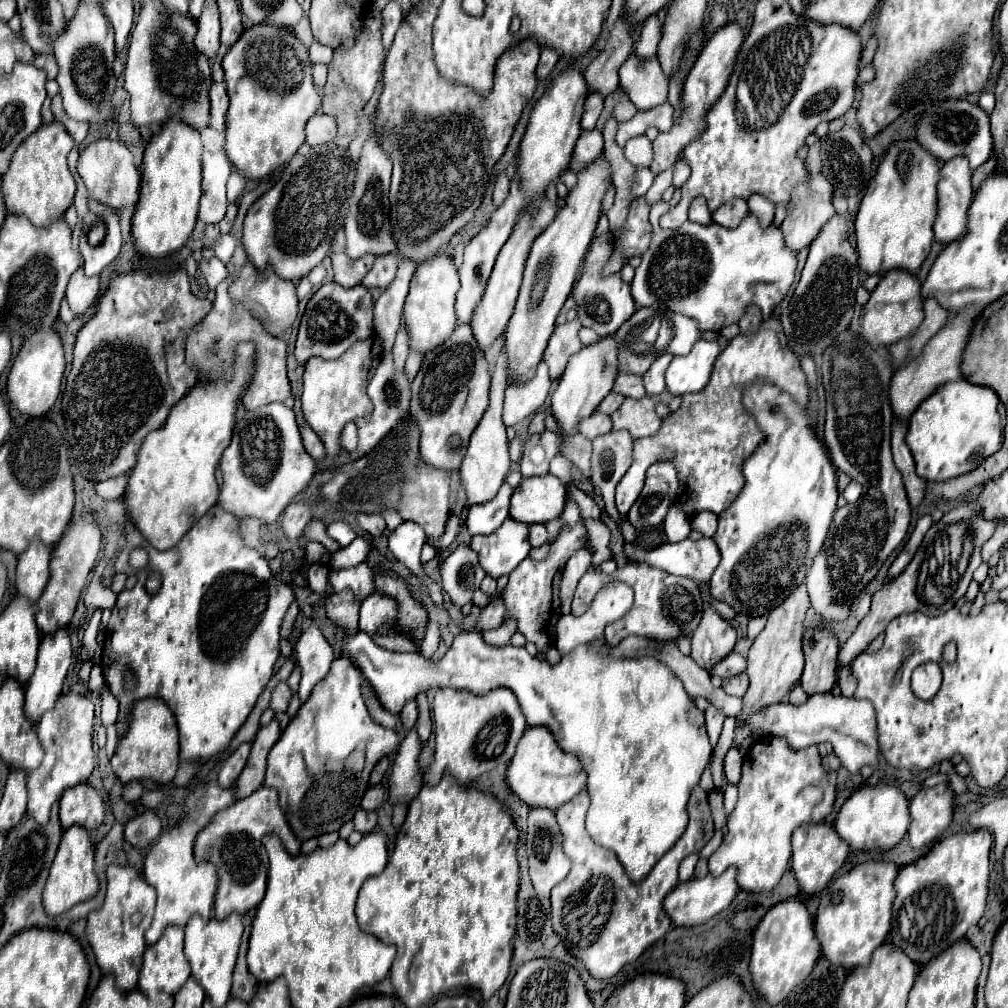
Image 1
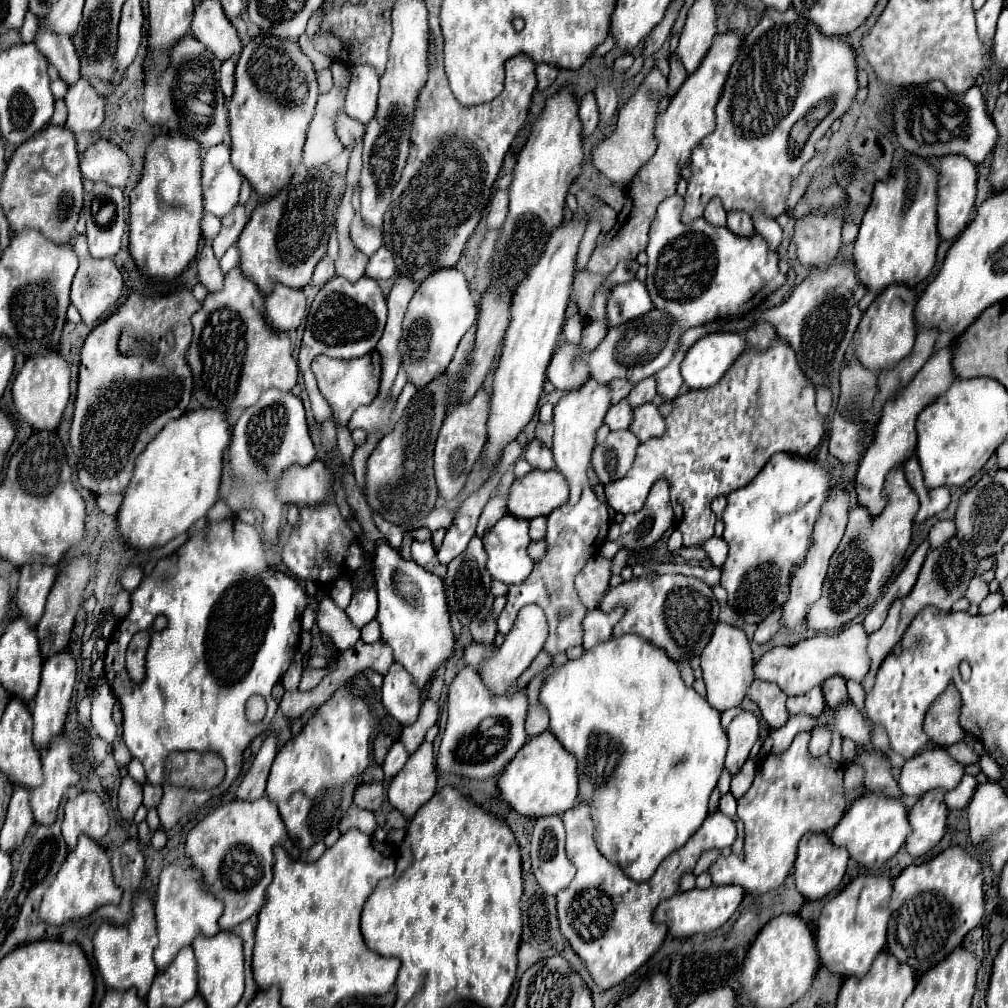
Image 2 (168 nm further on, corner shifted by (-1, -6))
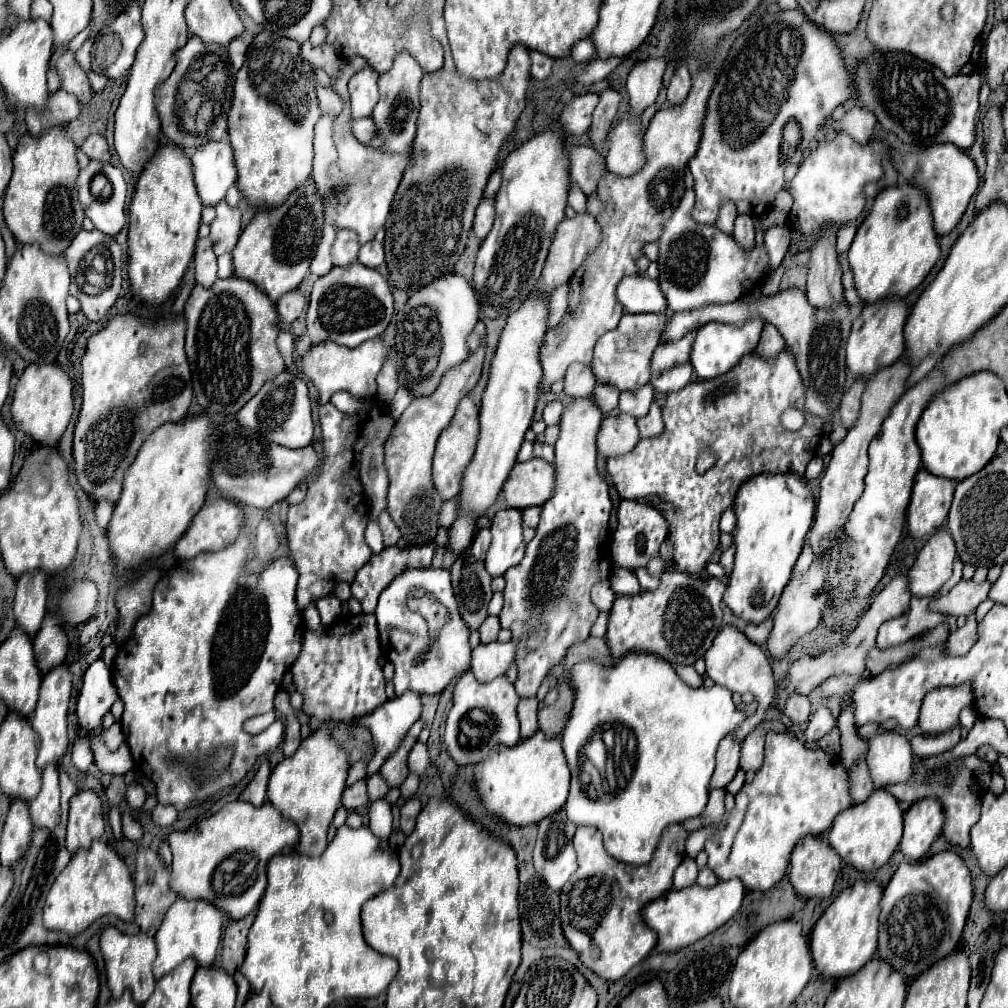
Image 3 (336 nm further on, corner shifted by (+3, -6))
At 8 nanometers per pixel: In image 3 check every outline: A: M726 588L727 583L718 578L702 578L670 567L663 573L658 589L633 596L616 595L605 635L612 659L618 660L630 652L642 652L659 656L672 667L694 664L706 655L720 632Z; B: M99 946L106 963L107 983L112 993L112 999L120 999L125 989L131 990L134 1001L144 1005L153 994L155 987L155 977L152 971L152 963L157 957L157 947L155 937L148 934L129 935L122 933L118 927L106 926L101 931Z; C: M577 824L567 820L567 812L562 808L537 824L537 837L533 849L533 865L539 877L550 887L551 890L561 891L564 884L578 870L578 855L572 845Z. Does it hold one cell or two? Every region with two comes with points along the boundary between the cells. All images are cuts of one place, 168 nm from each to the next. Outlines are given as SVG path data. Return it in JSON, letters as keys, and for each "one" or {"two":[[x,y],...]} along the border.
{"A":"one","B":"one","C":"one"}

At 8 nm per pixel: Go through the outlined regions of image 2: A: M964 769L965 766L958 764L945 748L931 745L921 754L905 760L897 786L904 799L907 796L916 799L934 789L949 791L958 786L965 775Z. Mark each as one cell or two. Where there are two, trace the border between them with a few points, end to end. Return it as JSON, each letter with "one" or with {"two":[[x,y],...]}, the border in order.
{"A":"one"}

